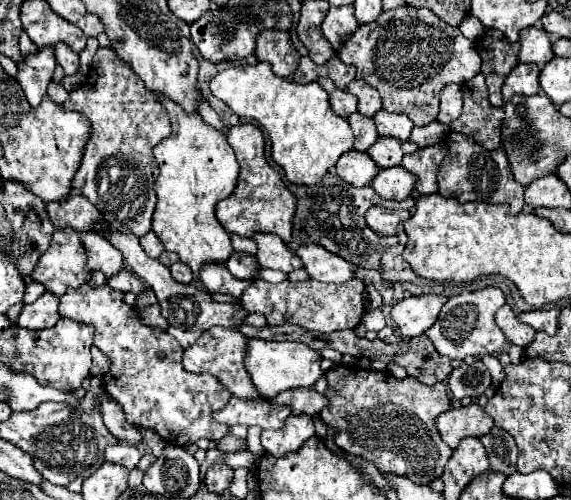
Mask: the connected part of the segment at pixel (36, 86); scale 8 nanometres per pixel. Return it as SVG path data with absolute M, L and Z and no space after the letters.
M39 50L35 54L25 54L23 62L17 64L17 82L21 84L31 106L39 106L47 94L47 84L53 78L57 66L53 50Z

